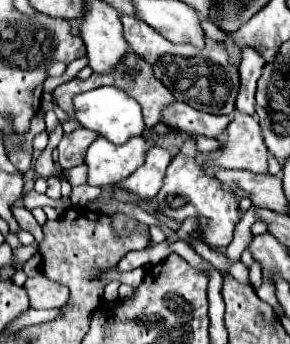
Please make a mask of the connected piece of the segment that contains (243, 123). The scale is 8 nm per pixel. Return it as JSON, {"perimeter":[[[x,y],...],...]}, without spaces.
{"perimeter":[[[234,111],[228,125],[228,139],[218,157],[204,161],[210,169],[246,169],[252,173],[268,173],[268,147],[262,139],[256,117]]]}

